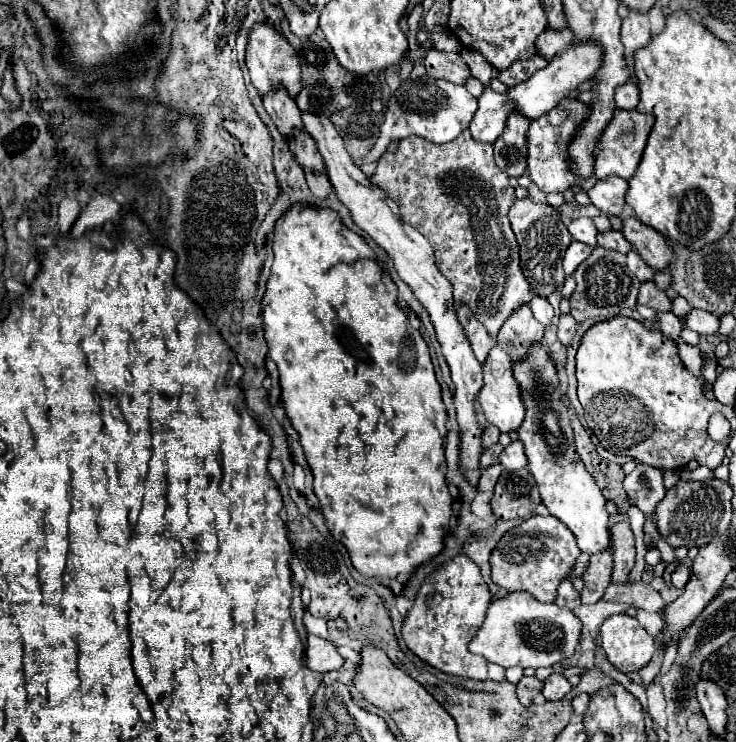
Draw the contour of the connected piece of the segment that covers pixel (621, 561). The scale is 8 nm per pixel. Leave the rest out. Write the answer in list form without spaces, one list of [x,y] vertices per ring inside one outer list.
[[[619,521],[611,527],[613,541],[611,541],[611,551],[613,551],[613,577],[611,581],[623,583],[633,565],[635,565],[635,537],[629,527],[629,521]]]

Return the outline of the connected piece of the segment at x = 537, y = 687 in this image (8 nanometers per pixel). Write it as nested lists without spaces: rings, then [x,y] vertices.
[[[521,677],[521,681],[517,683],[517,697],[527,707],[533,703],[533,697],[541,693],[541,689],[543,689],[543,681],[539,681],[537,677]]]

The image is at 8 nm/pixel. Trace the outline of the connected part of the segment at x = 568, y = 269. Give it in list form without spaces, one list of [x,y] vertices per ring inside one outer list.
[[[573,241],[569,245],[565,257],[563,257],[563,269],[565,269],[565,273],[571,275],[577,269],[577,265],[583,263],[591,255],[591,251],[593,251],[593,247],[589,247],[585,243],[579,243],[579,241]]]

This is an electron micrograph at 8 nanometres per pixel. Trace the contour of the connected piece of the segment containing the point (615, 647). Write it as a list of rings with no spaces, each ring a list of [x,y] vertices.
[[[611,615],[601,625],[599,635],[609,661],[621,673],[639,671],[657,651],[653,637],[629,615]]]

